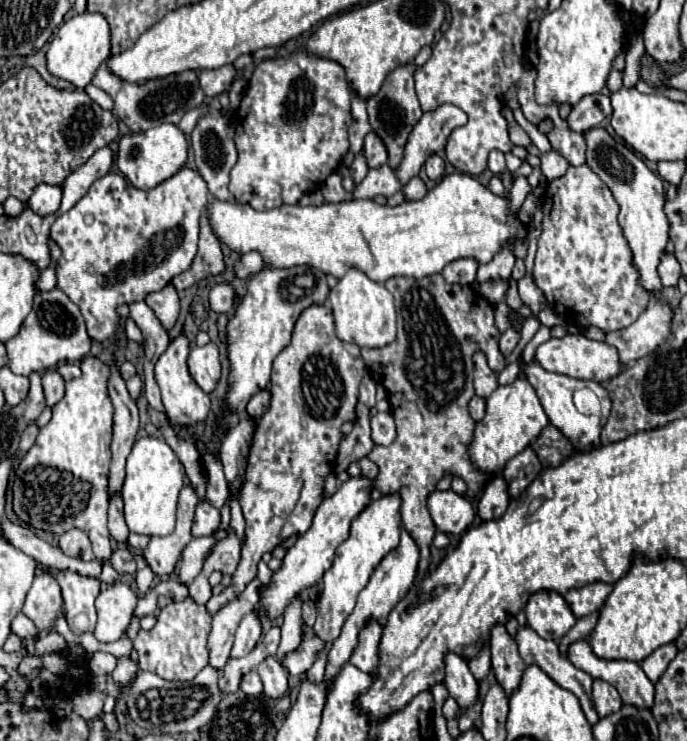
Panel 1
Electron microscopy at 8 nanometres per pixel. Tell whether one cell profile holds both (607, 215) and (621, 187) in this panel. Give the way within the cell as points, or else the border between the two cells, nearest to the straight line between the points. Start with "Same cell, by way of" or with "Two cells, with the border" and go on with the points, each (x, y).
Two cells, with the border (589, 165), (591, 170), (607, 184), (609, 190), (613, 193), (613, 198), (615, 198), (619, 205), (618, 223), (629, 249)

